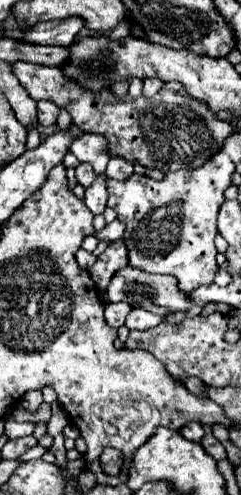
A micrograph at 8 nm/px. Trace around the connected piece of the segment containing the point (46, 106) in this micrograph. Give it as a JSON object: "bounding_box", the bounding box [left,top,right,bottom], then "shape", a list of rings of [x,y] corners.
{"bounding_box":[38,100,58,126],"shape":[[[40,100],[38,102],[38,122],[42,126],[54,126],[56,118],[58,118],[58,106],[54,106],[52,102]]]}

